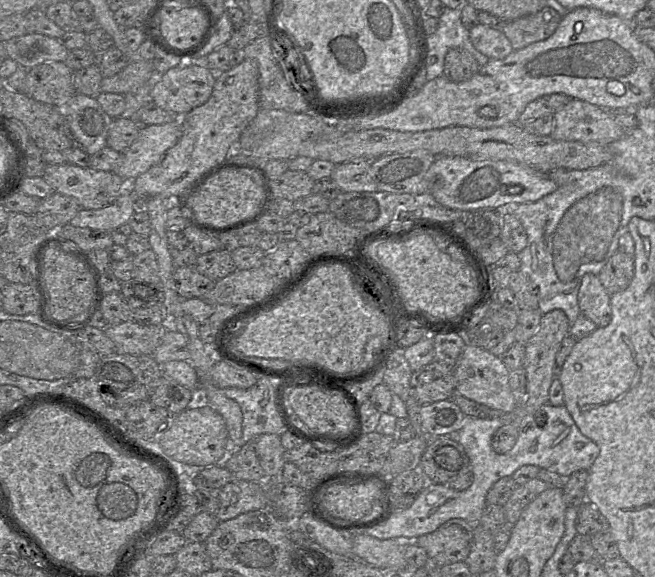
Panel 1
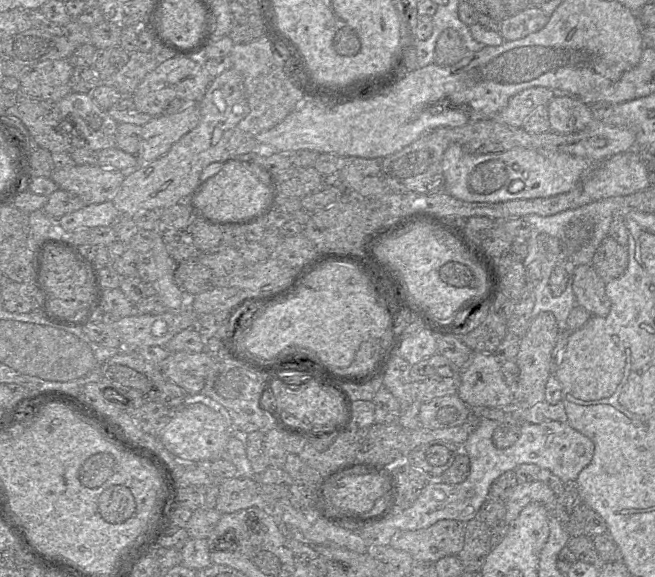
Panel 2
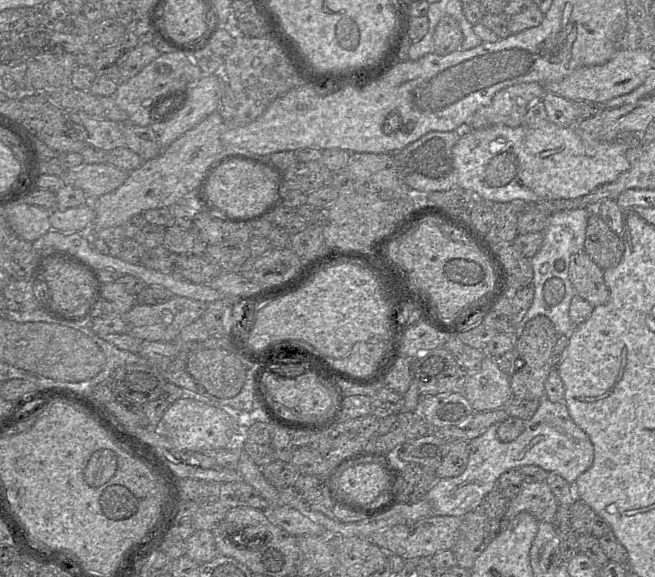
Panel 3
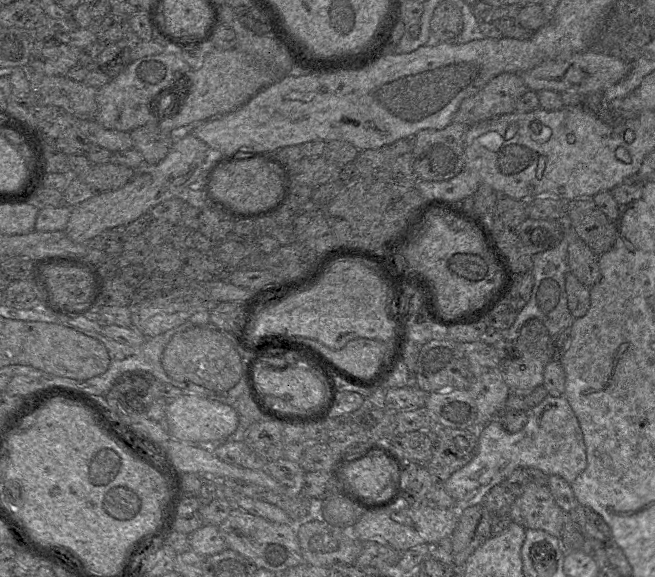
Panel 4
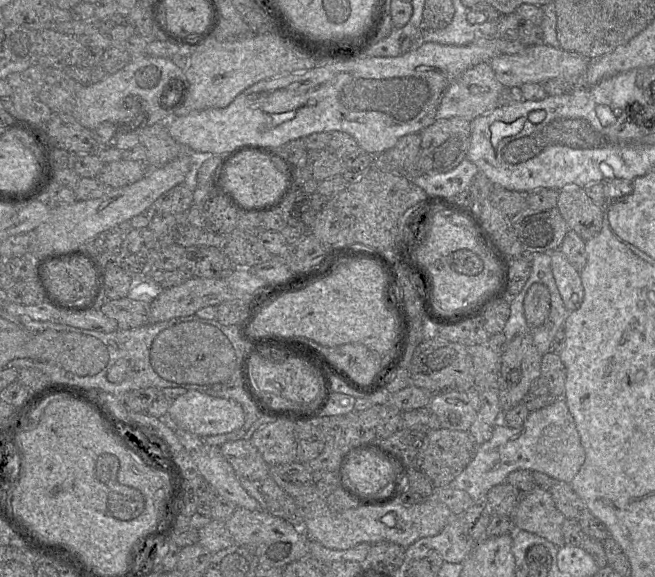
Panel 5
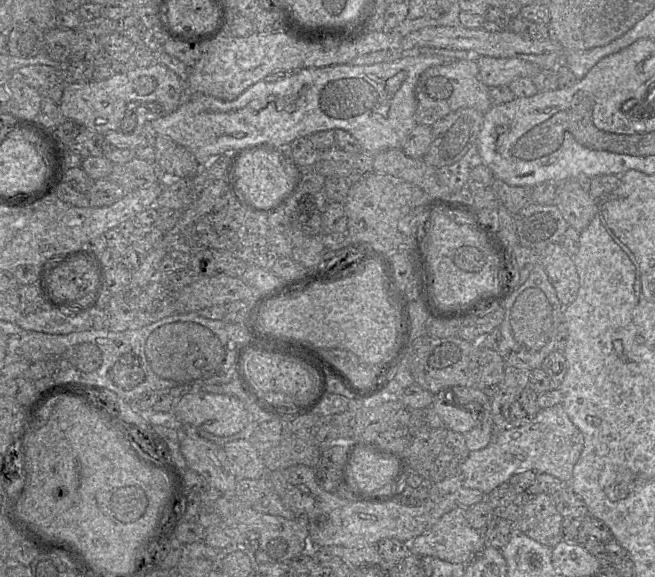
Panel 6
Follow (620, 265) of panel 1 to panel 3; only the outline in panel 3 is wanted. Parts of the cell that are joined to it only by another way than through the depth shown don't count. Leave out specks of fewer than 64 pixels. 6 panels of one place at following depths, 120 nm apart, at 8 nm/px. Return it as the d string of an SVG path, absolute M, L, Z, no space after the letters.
M593 210L588 217L584 251L602 270L617 266L624 253L621 237Z

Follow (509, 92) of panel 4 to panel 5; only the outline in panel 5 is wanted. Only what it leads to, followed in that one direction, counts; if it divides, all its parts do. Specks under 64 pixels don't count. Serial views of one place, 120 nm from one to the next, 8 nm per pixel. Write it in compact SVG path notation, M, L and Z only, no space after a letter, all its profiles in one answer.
M481 62L464 71L447 87L436 112L436 120L461 117L472 122L499 106L498 97L503 87L489 62Z

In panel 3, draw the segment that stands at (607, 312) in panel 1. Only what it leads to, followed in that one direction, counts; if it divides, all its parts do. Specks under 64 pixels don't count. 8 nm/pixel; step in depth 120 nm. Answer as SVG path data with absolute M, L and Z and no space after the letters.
M585 251L572 255L568 267L569 279L576 294L593 307L608 301L609 291L603 278L603 270L590 259Z

